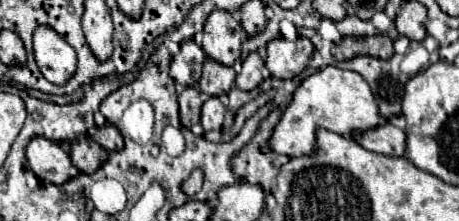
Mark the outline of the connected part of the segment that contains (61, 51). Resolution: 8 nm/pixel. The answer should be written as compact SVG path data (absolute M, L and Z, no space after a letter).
M39 27L33 37L35 61L43 77L53 85L65 85L77 71L75 49L53 29Z

